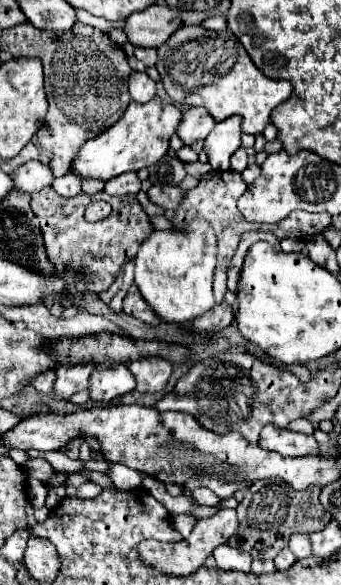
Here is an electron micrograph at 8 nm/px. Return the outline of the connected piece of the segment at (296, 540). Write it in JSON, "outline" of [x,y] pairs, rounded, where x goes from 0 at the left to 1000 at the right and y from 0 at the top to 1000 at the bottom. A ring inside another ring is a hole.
{"outline":[[[865,911],[853,915],[853,925],[848,925],[848,938],[859,938],[859,949],[871,956],[889,956],[889,952],[906,952],[906,915],[889,915],[889,911]]]}

